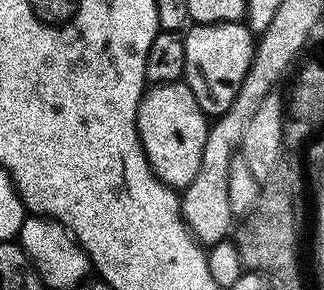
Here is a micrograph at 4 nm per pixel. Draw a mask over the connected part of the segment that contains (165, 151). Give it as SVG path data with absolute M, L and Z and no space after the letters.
M186 82L157 84L144 91L137 110L141 146L153 174L170 188L182 190L193 182L193 178L197 178L208 127L208 117L204 116L197 98L193 98L193 90Z

